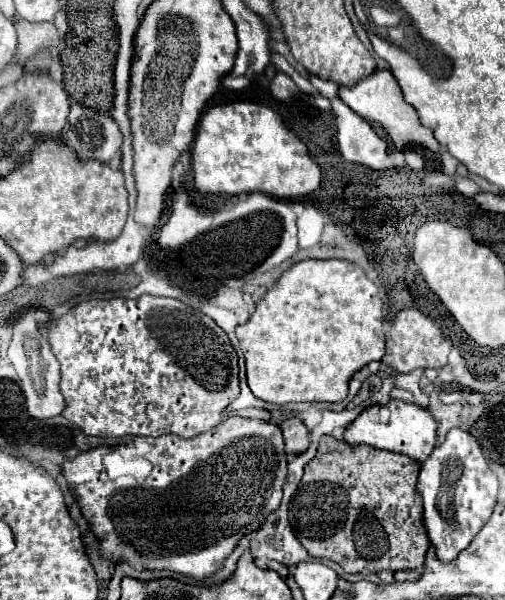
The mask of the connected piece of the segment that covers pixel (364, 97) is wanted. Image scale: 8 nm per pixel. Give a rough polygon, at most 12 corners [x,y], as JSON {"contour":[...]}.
{"contour":[[391,71],[339,87],[339,99],[379,123],[399,151],[439,149],[403,101]]}

